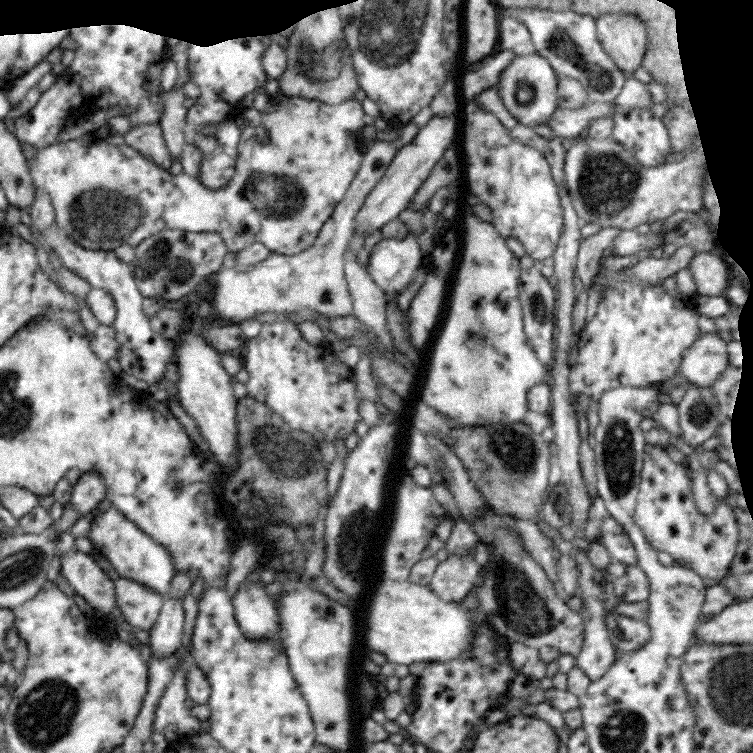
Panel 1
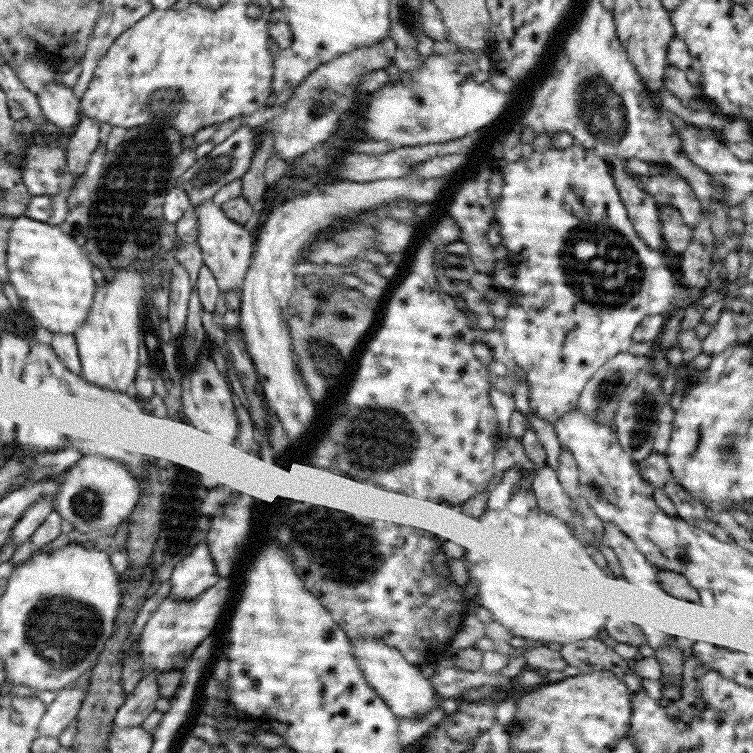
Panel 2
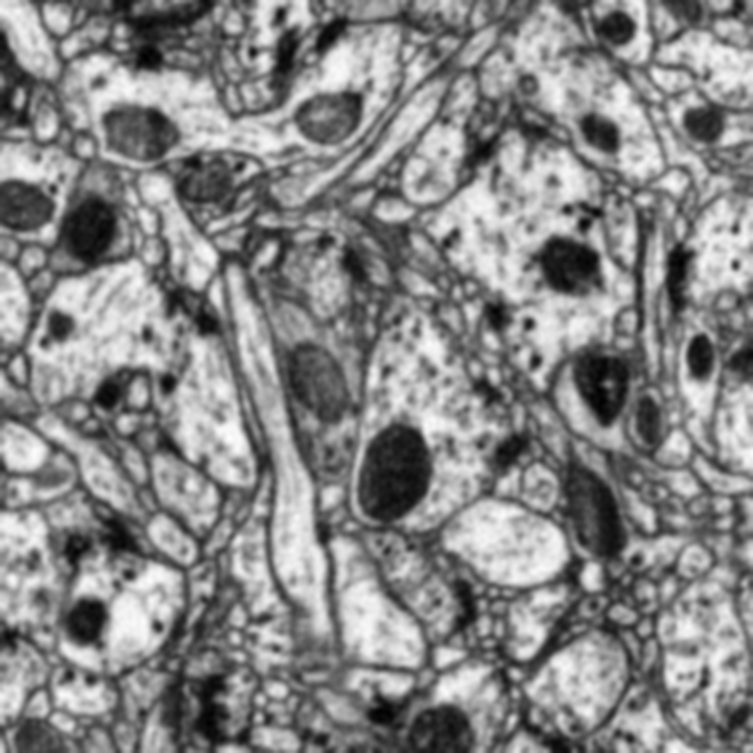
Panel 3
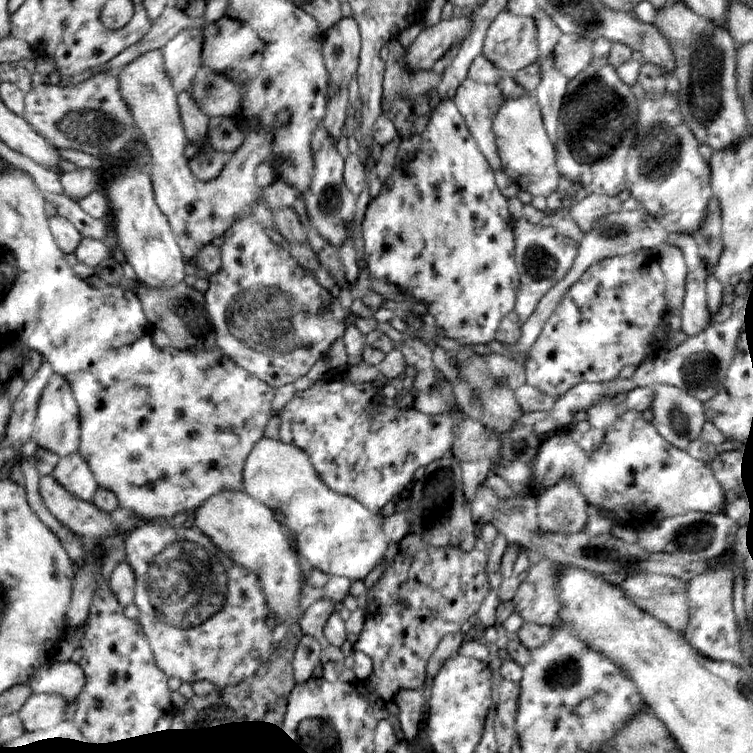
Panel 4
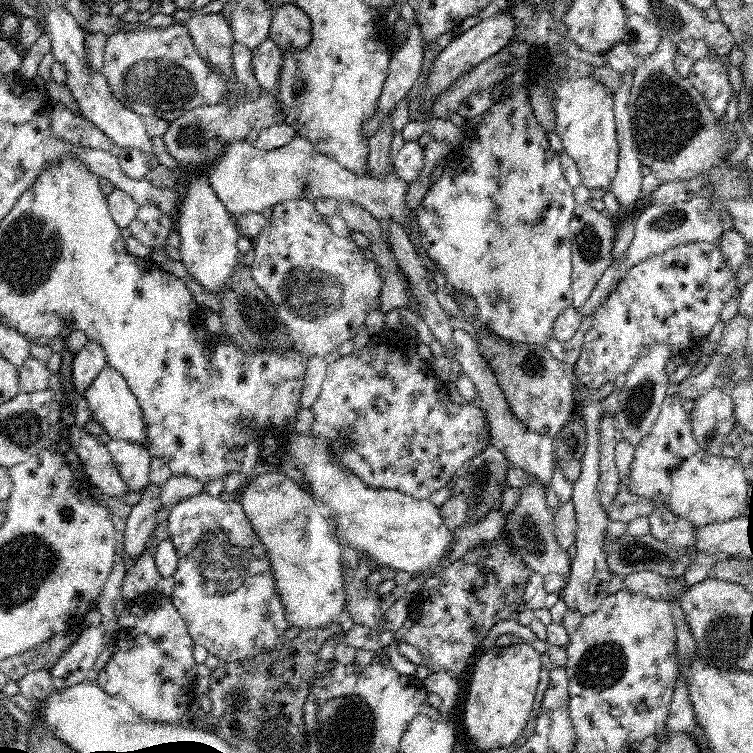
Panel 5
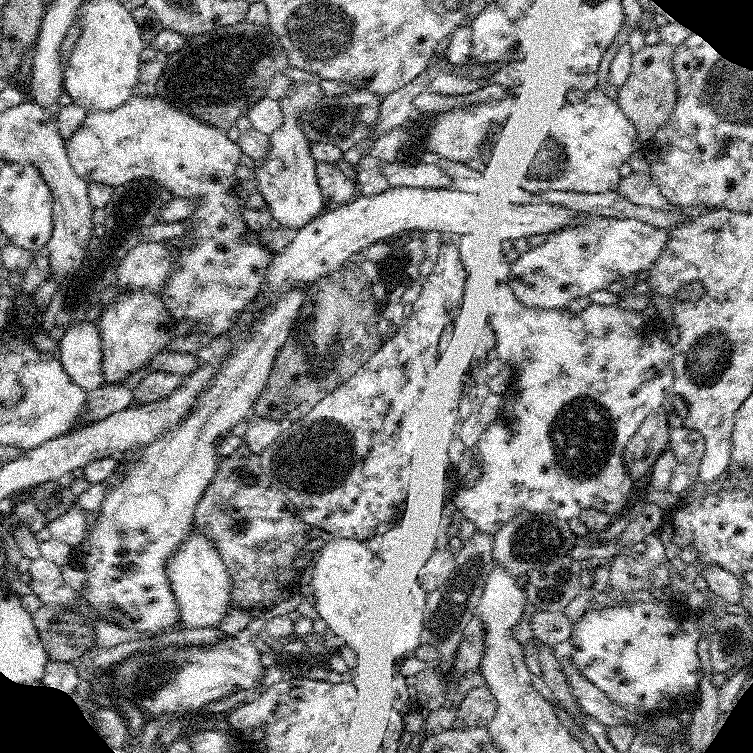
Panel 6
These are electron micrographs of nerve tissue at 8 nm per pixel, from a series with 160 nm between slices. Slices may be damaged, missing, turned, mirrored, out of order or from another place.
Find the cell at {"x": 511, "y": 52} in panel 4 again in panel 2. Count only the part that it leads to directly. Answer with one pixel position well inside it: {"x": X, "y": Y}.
{"x": 646, "y": 31}

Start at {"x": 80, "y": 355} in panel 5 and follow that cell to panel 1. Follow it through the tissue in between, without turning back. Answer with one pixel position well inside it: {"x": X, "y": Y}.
{"x": 90, "y": 491}

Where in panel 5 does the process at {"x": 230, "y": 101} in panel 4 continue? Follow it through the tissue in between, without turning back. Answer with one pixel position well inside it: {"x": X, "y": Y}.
{"x": 268, "y": 59}

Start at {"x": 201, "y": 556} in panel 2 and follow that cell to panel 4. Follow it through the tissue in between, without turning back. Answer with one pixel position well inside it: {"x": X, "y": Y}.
{"x": 72, "y": 472}

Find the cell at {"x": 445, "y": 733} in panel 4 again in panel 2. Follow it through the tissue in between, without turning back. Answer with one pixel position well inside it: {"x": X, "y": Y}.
{"x": 569, "y": 724}

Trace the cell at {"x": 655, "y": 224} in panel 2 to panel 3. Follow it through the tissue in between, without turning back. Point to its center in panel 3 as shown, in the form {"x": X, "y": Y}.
{"x": 625, "y": 233}

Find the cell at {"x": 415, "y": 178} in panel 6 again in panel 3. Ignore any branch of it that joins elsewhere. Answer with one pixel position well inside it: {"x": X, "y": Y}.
{"x": 217, "y": 226}

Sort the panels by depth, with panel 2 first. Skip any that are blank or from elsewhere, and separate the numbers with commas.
2, 6, 3, 1, 5, 4

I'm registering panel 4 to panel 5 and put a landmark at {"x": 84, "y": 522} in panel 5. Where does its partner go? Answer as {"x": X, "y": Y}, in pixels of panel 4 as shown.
{"x": 44, "y": 554}

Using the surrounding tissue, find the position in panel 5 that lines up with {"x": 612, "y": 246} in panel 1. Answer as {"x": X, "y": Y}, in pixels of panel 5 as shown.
{"x": 678, "y": 188}

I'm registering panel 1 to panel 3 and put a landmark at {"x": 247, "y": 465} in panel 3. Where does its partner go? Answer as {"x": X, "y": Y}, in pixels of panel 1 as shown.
{"x": 210, "y": 523}

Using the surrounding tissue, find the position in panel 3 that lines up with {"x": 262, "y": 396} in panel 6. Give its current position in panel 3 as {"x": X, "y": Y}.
{"x": 324, "y": 477}

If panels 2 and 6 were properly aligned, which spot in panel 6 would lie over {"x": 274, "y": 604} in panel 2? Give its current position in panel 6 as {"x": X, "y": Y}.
{"x": 161, "y": 502}

